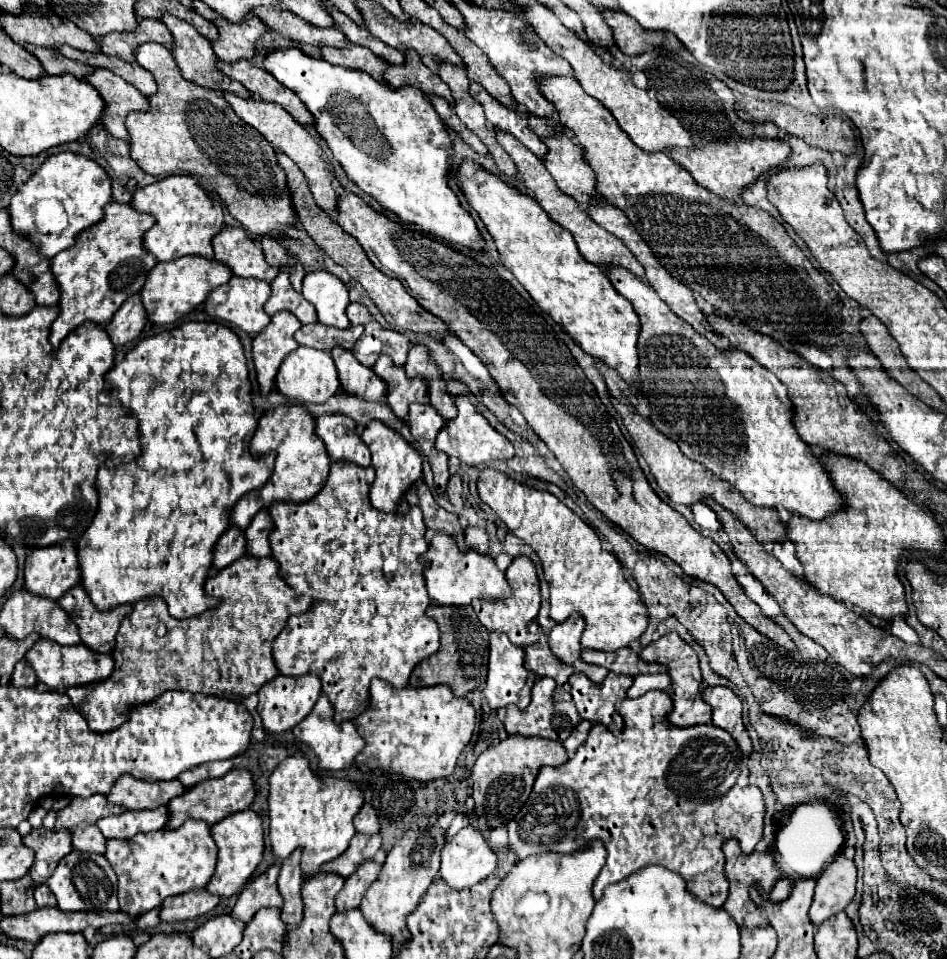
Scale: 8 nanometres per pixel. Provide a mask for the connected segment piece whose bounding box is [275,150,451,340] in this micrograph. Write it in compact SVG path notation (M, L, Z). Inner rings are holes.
M275 150L275 152L277 152L277 158L279 158L279 166L283 166L283 170L287 170L287 188L291 188L291 198L295 198L295 214L299 214L299 222L303 224L303 228L307 230L307 234L315 240L315 244L321 250L325 250L325 254L329 254L329 258L333 262L341 264L351 274L351 278L355 278L367 290L369 298L381 310L381 314L385 316L385 320L391 326L399 328L399 330L409 330L409 332L415 332L415 334L429 334L429 336L435 336L439 340L441 340L443 334L451 334L451 330L437 316L433 316L431 312L427 312L425 308L421 308L419 302L415 298L411 298L411 294L403 288L403 284L399 280L385 276L383 272L379 272L371 264L371 260L363 252L361 244L353 236L349 236L335 220L329 218L329 214L325 214L315 204L315 200L311 198L311 192L307 188L307 180L301 174L301 170L295 166L295 162L291 158L287 158L281 150Z

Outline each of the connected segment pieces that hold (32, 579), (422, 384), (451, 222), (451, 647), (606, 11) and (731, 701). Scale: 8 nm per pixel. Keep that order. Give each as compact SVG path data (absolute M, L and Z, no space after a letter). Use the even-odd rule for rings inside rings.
M59 542L59 546L35 550L25 562L25 588L33 594L59 600L75 584L79 584L75 542Z
M381 356L373 370L387 382L387 404L397 418L403 420L413 402L427 402L428 384L422 376L409 378L405 370L397 368L387 356Z
M301 48L273 50L265 56L263 64L271 76L275 76L285 88L293 90L303 100L303 104L315 118L313 126L317 134L327 142L347 176L365 194L379 200L401 220L417 224L427 234L433 234L451 244L463 244L475 250L483 248L483 238L473 218L467 210L461 208L459 198L447 186L449 156L453 156L451 138L425 94L419 94L419 90L411 90L411 86L407 90L391 90L391 86L373 80L367 72L341 68L321 58L311 58Z
M429 606L427 614L439 624L441 630L441 648L437 654L423 658L409 678L409 686L435 686L447 684L457 696L467 696L469 680L475 678L471 668L487 668L489 654L489 630L481 626L471 606Z
M601 6L599 12L603 12L605 22L613 30L615 46L623 54L639 56L639 54L643 54L647 50L653 50L655 46L663 44L663 32L641 28L633 18L627 18L627 14L623 14L621 10Z
M707 686L703 690L703 700L713 706L713 724L727 730L739 744L743 756L753 752L751 738L743 724L743 702L727 686Z

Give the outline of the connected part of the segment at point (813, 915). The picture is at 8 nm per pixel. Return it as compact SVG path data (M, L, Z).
M839 854L831 862L831 866L827 866L823 874L817 878L815 896L809 910L811 922L819 926L823 920L845 910L845 906L855 896L855 882L857 882L855 862Z

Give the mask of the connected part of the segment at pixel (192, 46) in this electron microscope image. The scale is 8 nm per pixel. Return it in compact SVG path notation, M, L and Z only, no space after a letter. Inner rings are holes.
M163 14L161 22L171 30L171 36L173 36L173 58L175 62L179 64L179 70L183 74L183 78L199 84L199 86L205 86L205 88L211 88L211 90L217 90L217 92L223 92L223 90L229 90L229 92L235 92L243 98L249 98L251 94L241 86L241 82L235 82L231 78L227 78L217 66L217 58L215 58L215 52L211 50L211 42L207 38L203 38L191 24L187 24L185 20L177 18L177 16L171 16L171 14Z

